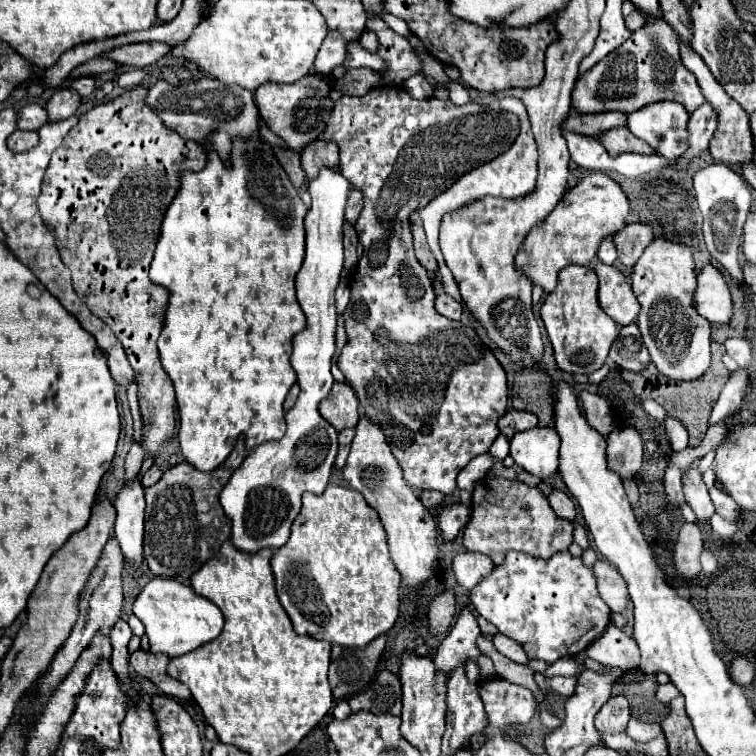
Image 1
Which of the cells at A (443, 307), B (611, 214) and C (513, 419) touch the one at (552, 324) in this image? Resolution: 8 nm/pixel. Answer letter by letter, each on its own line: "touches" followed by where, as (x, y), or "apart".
A: apart
B: touches (564, 267)
C: apart

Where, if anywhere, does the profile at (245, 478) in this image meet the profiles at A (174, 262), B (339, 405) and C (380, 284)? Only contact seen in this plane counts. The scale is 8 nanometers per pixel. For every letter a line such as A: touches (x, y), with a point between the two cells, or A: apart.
A: touches (297, 299)
B: touches (322, 415)
C: touches (345, 176)

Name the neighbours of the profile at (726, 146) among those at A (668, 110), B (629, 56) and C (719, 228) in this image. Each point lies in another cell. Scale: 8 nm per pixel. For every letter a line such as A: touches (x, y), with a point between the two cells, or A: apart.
A: apart
B: touches (690, 71)
C: touches (726, 164)

